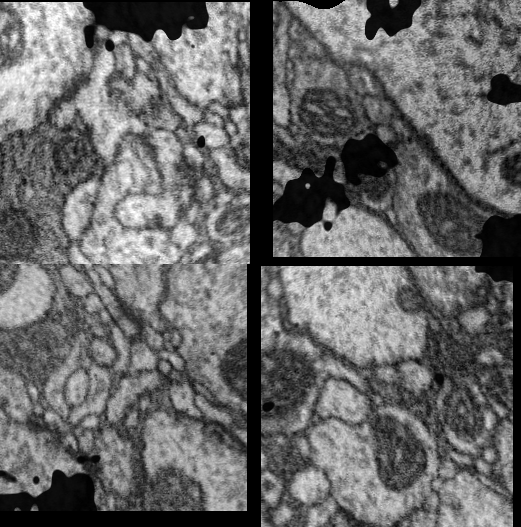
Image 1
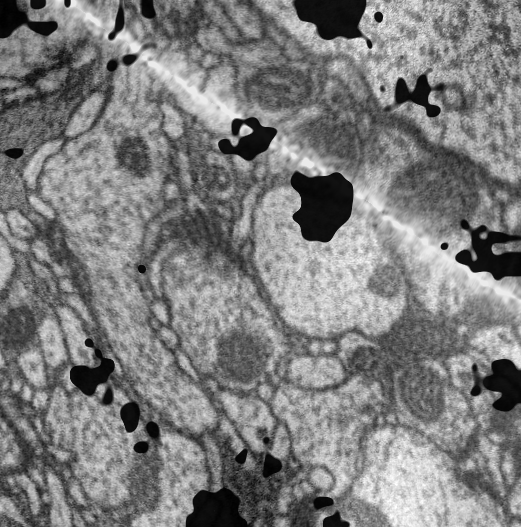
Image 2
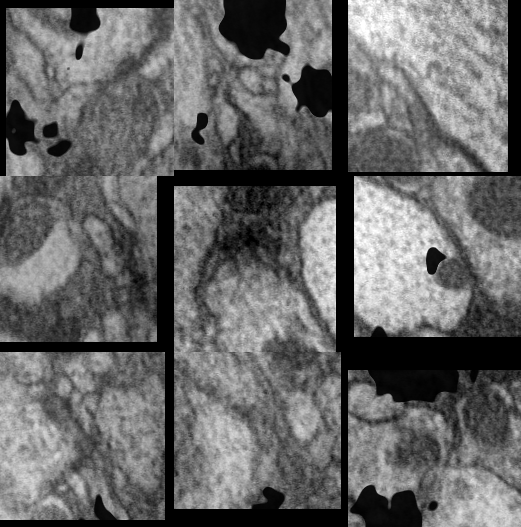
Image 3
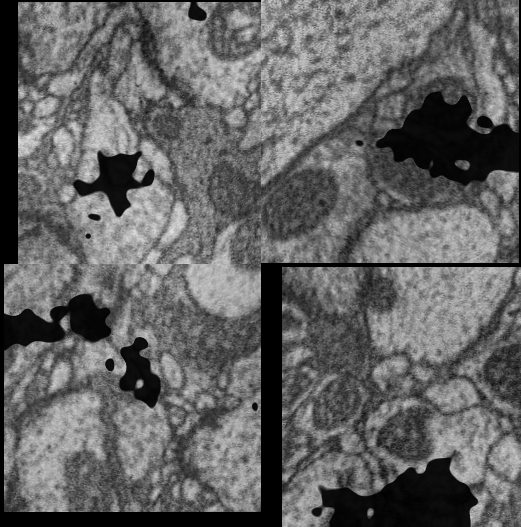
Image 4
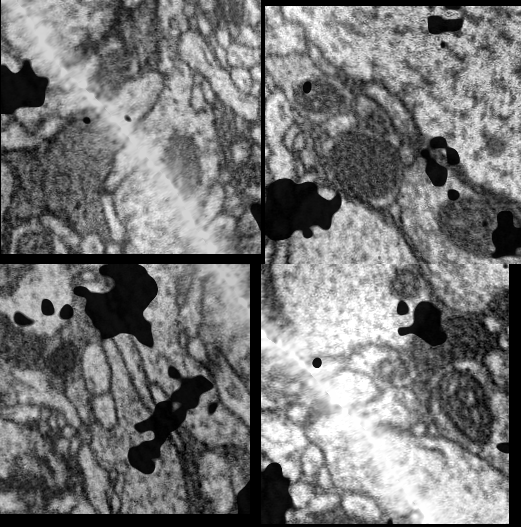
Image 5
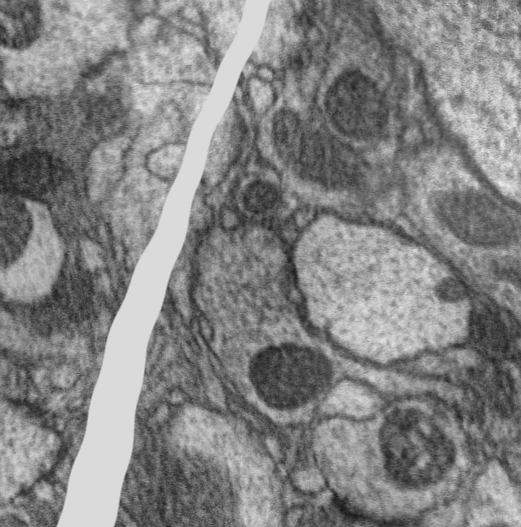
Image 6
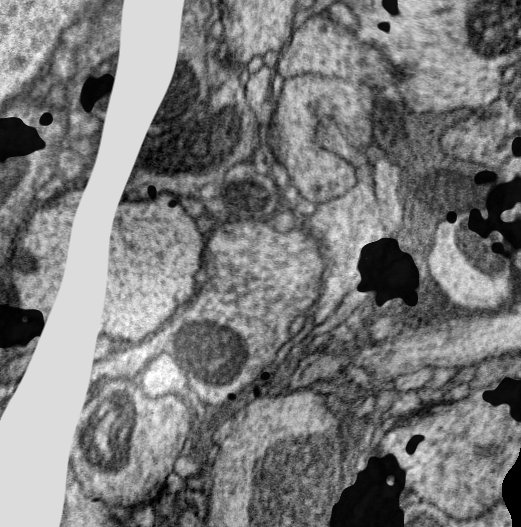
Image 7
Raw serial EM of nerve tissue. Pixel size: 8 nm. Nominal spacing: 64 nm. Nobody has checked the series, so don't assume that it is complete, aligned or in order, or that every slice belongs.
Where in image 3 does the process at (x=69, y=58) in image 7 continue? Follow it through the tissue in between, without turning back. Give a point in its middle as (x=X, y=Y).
(x=394, y=106)

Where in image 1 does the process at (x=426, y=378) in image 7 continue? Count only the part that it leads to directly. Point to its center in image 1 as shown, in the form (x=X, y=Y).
(x=78, y=387)

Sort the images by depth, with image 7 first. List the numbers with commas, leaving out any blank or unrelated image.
7, 6, 1, 4, 3, 2, 5

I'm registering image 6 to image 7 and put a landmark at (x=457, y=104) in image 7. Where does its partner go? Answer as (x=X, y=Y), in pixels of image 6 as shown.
(x=39, y=95)

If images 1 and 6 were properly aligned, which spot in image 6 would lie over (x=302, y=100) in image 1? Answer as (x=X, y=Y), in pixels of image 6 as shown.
(x=336, y=79)

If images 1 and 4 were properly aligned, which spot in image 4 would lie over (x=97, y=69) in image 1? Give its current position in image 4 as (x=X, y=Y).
(x=145, y=62)

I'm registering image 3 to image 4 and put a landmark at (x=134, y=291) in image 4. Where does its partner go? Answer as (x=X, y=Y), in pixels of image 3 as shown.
(x=129, y=275)

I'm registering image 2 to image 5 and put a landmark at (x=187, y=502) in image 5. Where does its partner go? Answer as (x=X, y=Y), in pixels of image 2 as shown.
(x=159, y=489)

